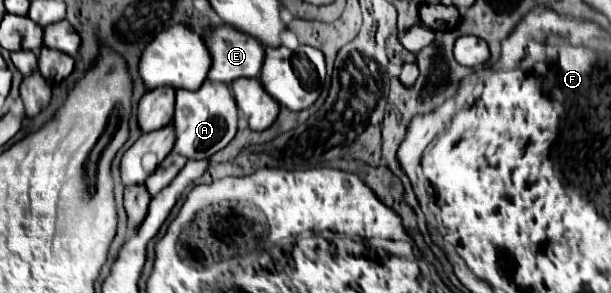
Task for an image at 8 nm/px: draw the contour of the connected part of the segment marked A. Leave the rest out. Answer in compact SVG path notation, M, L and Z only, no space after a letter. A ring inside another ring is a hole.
M205 80L203 86L195 92L177 90L173 128L175 128L175 144L171 152L181 154L189 160L211 158L215 152L225 148L227 142L231 142L237 132L237 104L229 86Z

